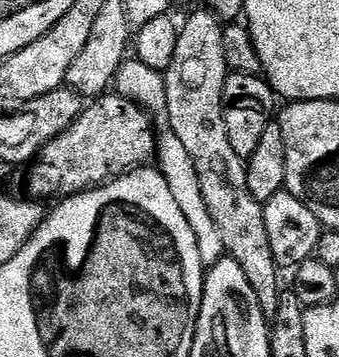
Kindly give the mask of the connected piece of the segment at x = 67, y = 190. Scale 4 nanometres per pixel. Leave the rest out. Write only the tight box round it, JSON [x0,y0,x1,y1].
[28,92,158,200]

